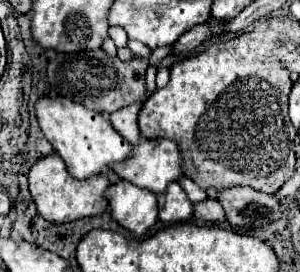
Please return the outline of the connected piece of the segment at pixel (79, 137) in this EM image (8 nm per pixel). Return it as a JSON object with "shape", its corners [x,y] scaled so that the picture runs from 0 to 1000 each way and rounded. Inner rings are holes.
{"shape":[[[143,357],[117,386],[117,415],[157,518],[203,570],[203,585],[223,607],[223,629],[263,665],[357,636],[370,607],[423,592],[443,570],[443,533],[377,474],[377,460],[350,423],[283,401],[250,371],[210,357],[183,357],[183,364]]]}

